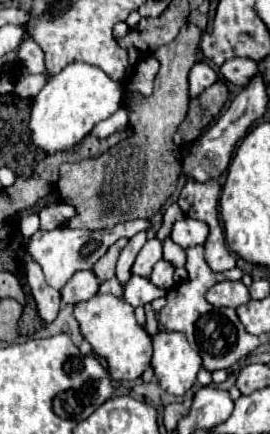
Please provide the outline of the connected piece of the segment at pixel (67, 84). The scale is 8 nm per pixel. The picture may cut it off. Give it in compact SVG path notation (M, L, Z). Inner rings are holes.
M69 63L57 75L47 79L47 85L33 99L29 129L31 141L47 153L63 151L79 143L101 119L113 115L123 104L123 86L113 81L101 67L89 63Z

